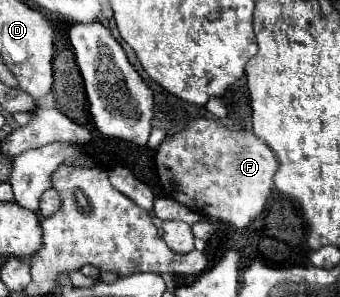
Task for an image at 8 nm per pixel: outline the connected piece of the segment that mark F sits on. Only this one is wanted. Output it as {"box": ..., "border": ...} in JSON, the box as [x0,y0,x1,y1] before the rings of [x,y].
{"box":[155,119,277,229],"border":[[[195,119],[185,131],[175,133],[161,143],[155,155],[155,165],[161,185],[173,195],[175,201],[197,213],[203,213],[207,219],[219,219],[223,223],[231,223],[237,229],[245,229],[263,211],[263,205],[273,191],[271,175],[275,175],[277,159],[273,151],[253,133],[231,131],[213,119]]]}

